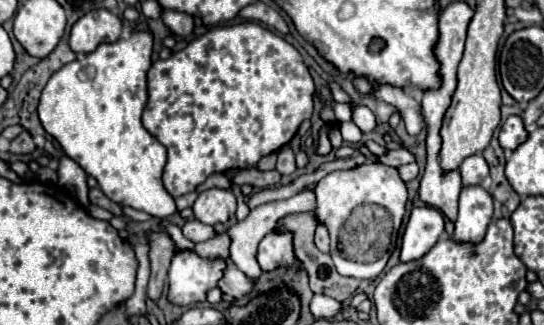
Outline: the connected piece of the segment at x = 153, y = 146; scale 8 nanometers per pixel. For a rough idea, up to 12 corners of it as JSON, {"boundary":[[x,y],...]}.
{"boundary":[[153,34],[49,78],[39,120],[121,206],[169,218],[145,130]]}

